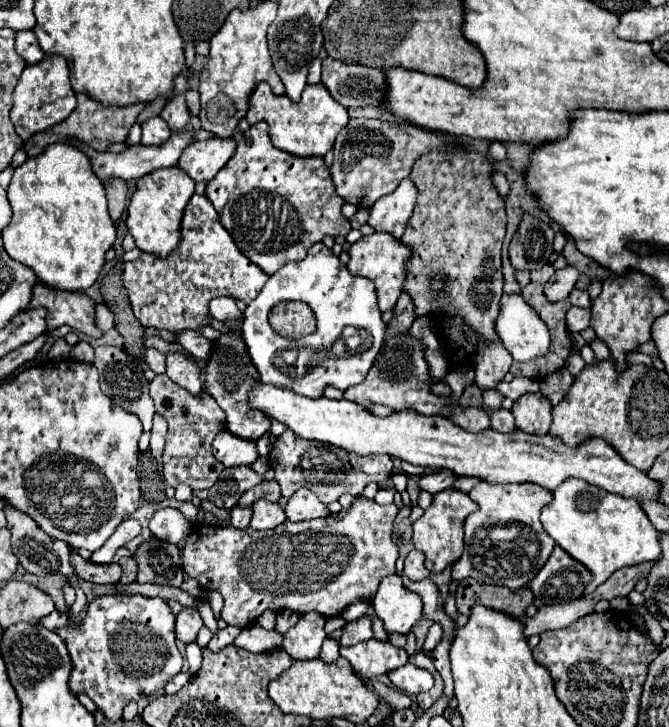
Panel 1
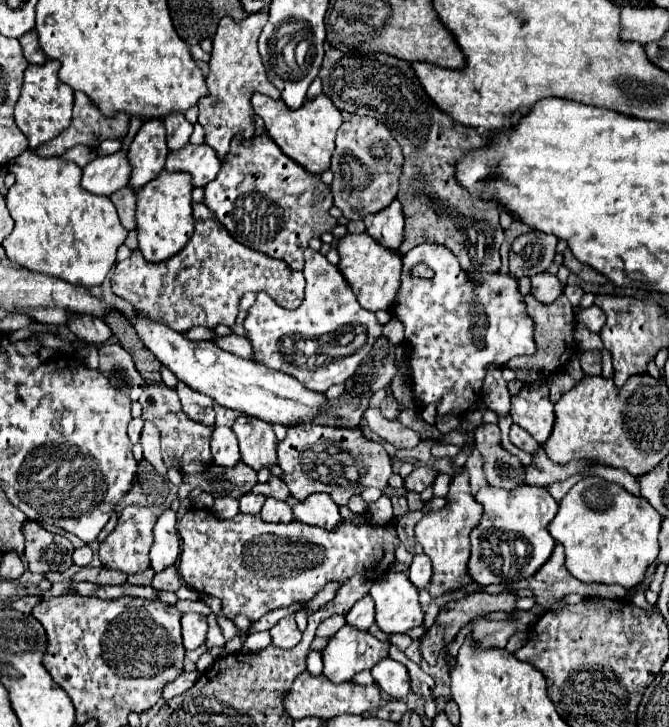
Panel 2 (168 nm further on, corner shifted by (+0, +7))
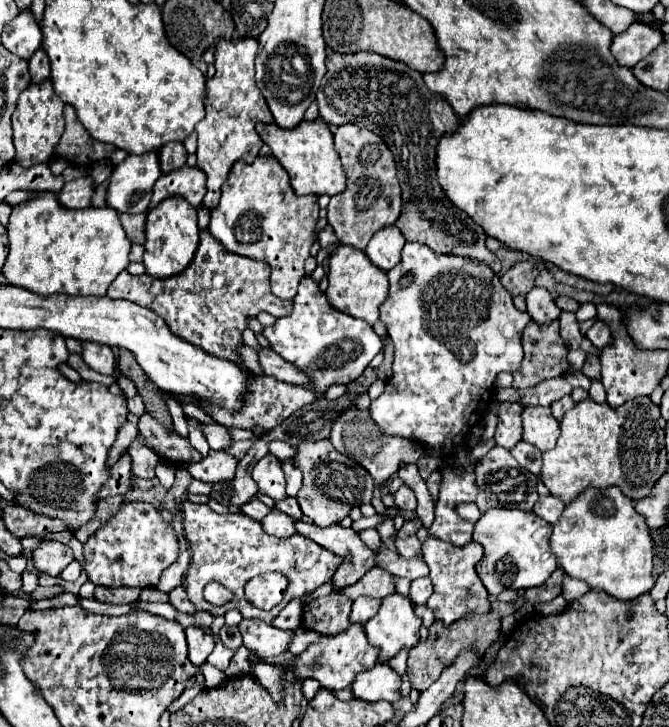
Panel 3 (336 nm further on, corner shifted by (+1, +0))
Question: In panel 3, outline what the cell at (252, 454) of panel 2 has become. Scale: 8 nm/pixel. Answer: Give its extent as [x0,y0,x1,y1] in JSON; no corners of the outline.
[253,454,285,500]

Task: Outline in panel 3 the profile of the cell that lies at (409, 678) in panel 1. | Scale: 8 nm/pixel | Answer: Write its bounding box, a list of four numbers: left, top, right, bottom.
[353,664,401,704]

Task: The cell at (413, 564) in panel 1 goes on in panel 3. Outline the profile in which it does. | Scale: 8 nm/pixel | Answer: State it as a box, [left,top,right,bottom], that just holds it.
[409,576,433,604]

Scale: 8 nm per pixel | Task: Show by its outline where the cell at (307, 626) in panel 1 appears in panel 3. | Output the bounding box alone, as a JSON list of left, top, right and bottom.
[239,620,295,660]

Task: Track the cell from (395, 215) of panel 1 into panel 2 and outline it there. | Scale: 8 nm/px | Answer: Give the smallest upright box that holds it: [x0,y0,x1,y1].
[364,201,404,251]

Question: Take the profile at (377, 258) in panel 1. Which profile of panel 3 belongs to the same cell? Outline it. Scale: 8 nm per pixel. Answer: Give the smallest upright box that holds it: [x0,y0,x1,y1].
[327,244,389,324]

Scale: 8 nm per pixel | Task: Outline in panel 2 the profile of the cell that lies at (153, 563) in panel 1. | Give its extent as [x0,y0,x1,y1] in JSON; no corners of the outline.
[152,567,182,591]

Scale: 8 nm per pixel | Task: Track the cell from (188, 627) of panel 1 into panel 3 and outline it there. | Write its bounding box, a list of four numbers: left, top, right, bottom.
[185,626,215,666]

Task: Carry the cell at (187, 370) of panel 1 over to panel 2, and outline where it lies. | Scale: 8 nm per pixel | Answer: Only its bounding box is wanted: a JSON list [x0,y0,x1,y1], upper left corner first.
[178,383,216,427]

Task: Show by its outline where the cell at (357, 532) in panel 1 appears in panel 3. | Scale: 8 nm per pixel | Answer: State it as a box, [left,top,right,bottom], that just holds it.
[183,504,343,624]

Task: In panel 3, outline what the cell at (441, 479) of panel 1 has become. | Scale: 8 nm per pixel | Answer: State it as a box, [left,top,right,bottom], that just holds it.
[395,486,415,510]

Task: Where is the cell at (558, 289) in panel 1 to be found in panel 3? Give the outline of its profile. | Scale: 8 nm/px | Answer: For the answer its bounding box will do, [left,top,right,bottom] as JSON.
[527,288,559,322]

